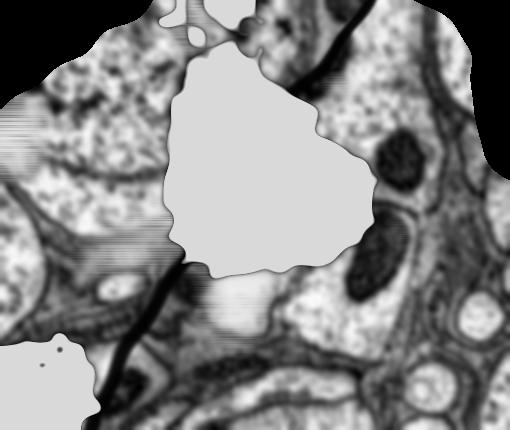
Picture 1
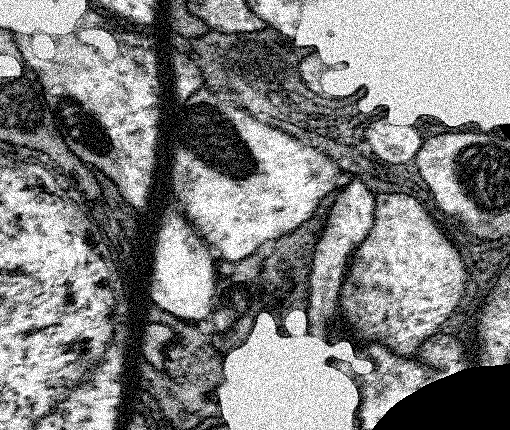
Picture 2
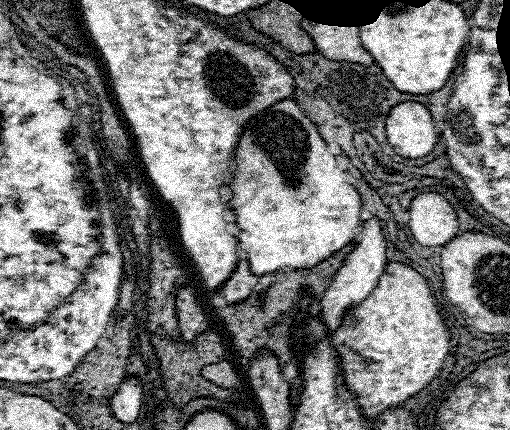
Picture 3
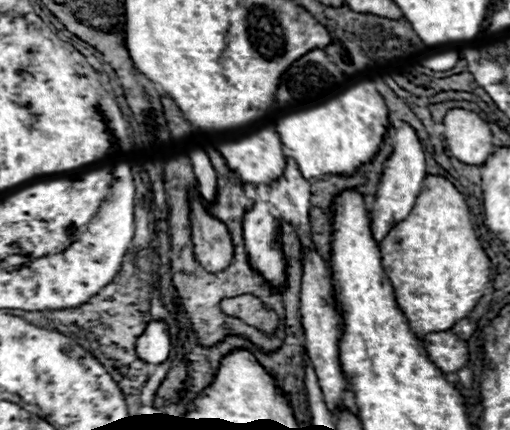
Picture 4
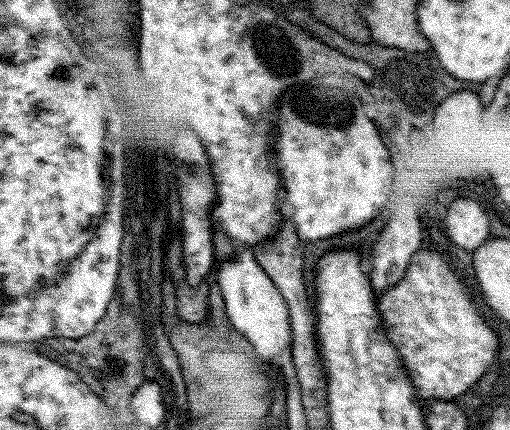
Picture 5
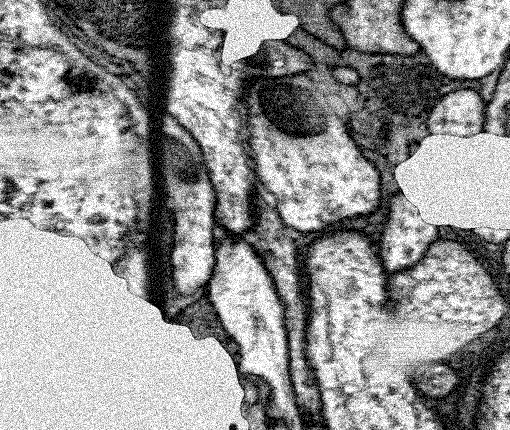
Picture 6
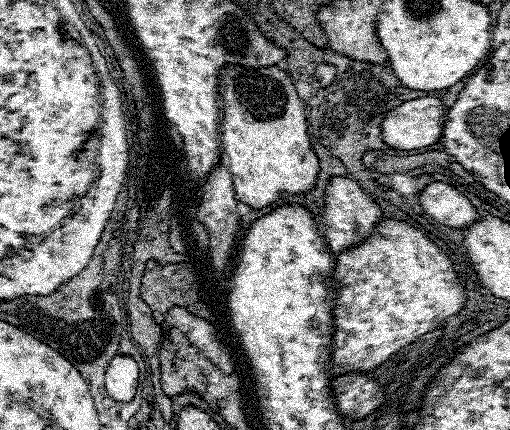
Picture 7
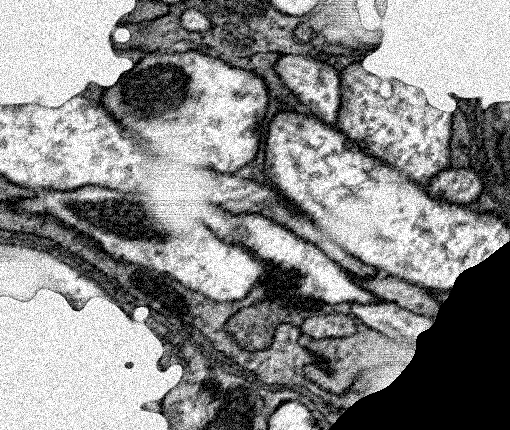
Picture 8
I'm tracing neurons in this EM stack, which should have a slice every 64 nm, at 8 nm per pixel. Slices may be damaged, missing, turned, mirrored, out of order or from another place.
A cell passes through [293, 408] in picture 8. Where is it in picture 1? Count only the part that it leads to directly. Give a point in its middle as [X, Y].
[121, 287]

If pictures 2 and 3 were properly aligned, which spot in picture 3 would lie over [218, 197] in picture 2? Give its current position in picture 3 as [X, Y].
[273, 212]

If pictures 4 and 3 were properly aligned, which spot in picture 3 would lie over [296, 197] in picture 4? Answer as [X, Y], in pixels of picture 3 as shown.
[241, 289]

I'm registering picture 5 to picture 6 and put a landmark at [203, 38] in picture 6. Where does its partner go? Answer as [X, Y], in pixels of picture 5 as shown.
[227, 41]

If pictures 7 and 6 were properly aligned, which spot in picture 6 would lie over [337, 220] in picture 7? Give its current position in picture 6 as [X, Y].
[395, 235]

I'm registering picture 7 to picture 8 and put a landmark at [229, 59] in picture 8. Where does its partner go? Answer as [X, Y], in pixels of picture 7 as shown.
[310, 132]

